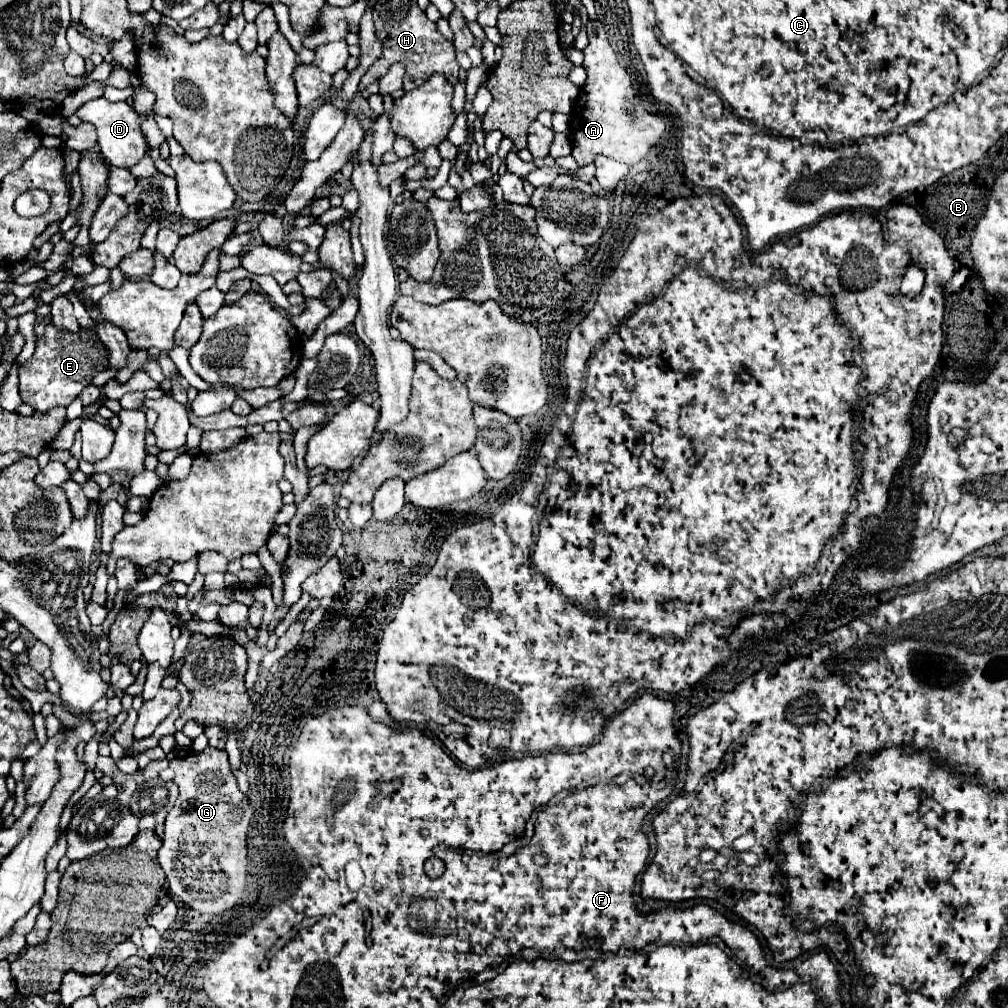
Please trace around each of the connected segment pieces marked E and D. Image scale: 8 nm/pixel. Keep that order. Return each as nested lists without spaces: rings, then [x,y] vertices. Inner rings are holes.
[[[52,325],[36,339],[36,353],[20,367],[20,397],[36,411],[48,411],[52,407],[68,407],[80,391],[92,381],[98,367],[108,367],[108,353],[104,345],[82,333],[58,331]]]
[[[92,99],[88,103],[84,103],[76,115],[82,119],[82,121],[88,121],[96,127],[98,131],[98,145],[100,145],[100,151],[104,155],[104,159],[112,165],[112,167],[132,167],[136,165],[140,159],[144,159],[150,151],[148,147],[148,139],[144,137],[142,129],[140,129],[140,123],[142,123],[142,117],[128,105],[128,103],[110,103],[106,99]]]

